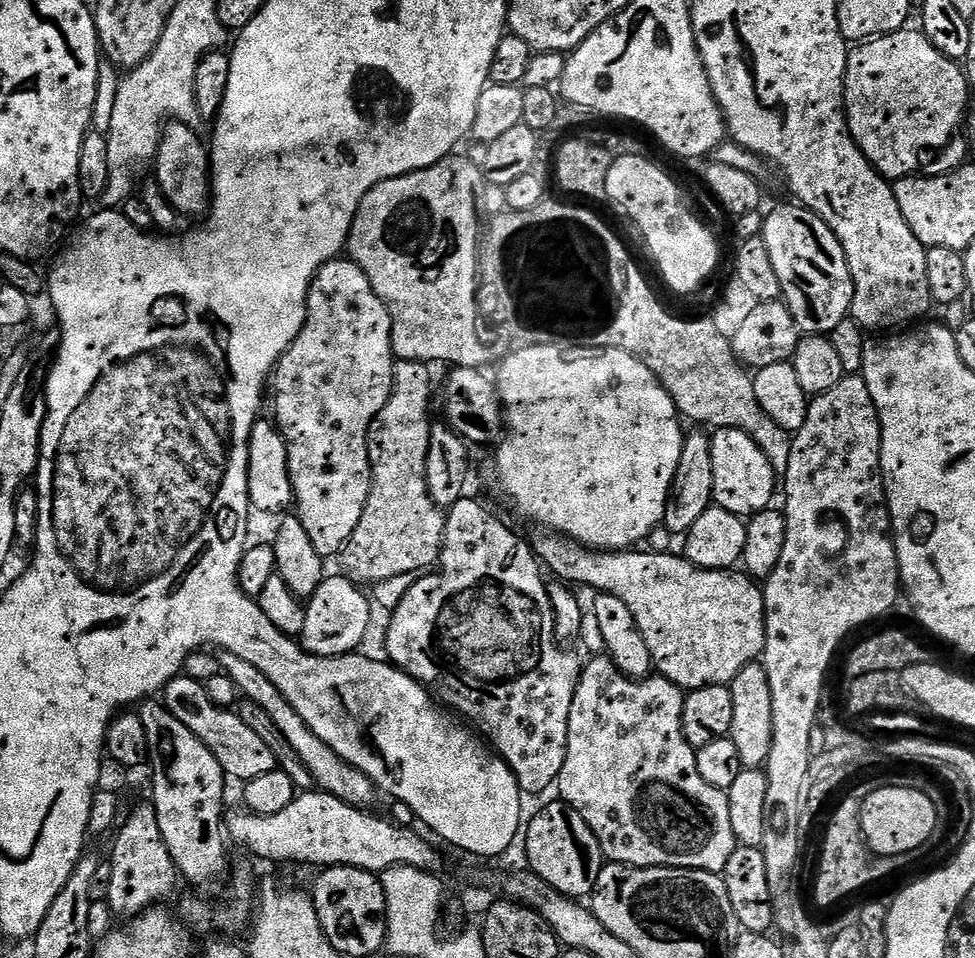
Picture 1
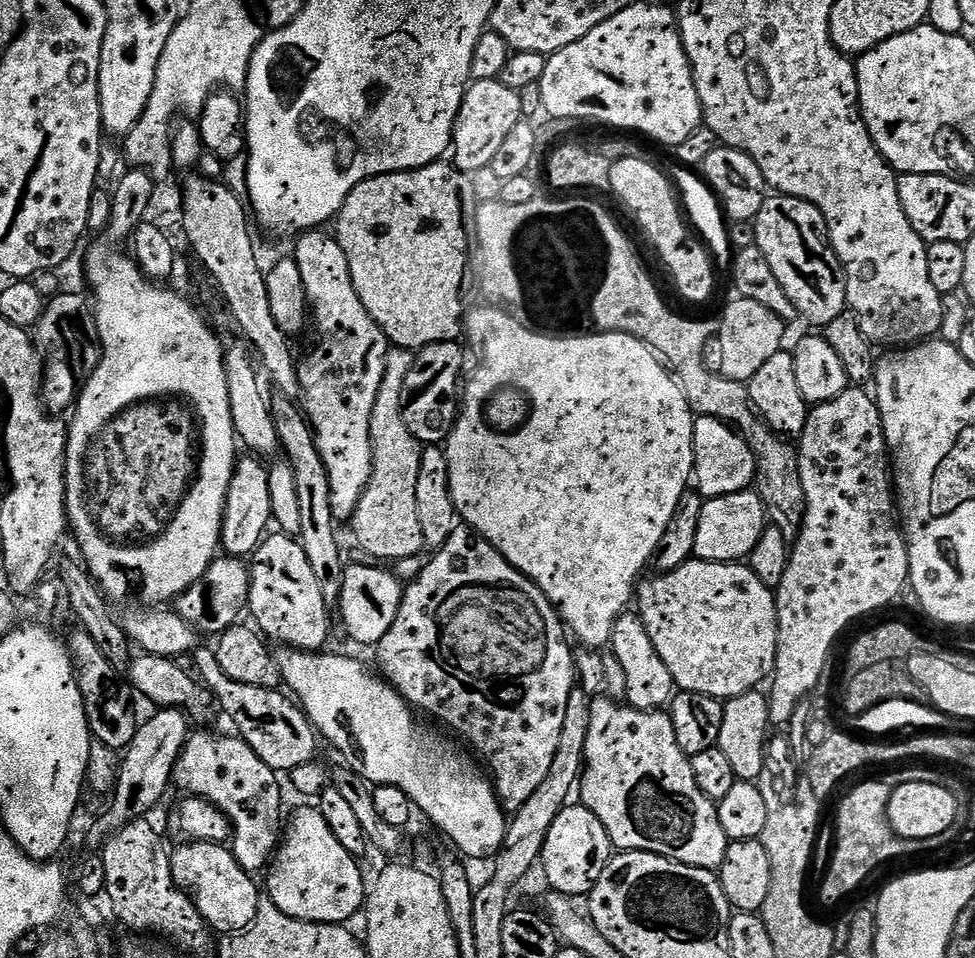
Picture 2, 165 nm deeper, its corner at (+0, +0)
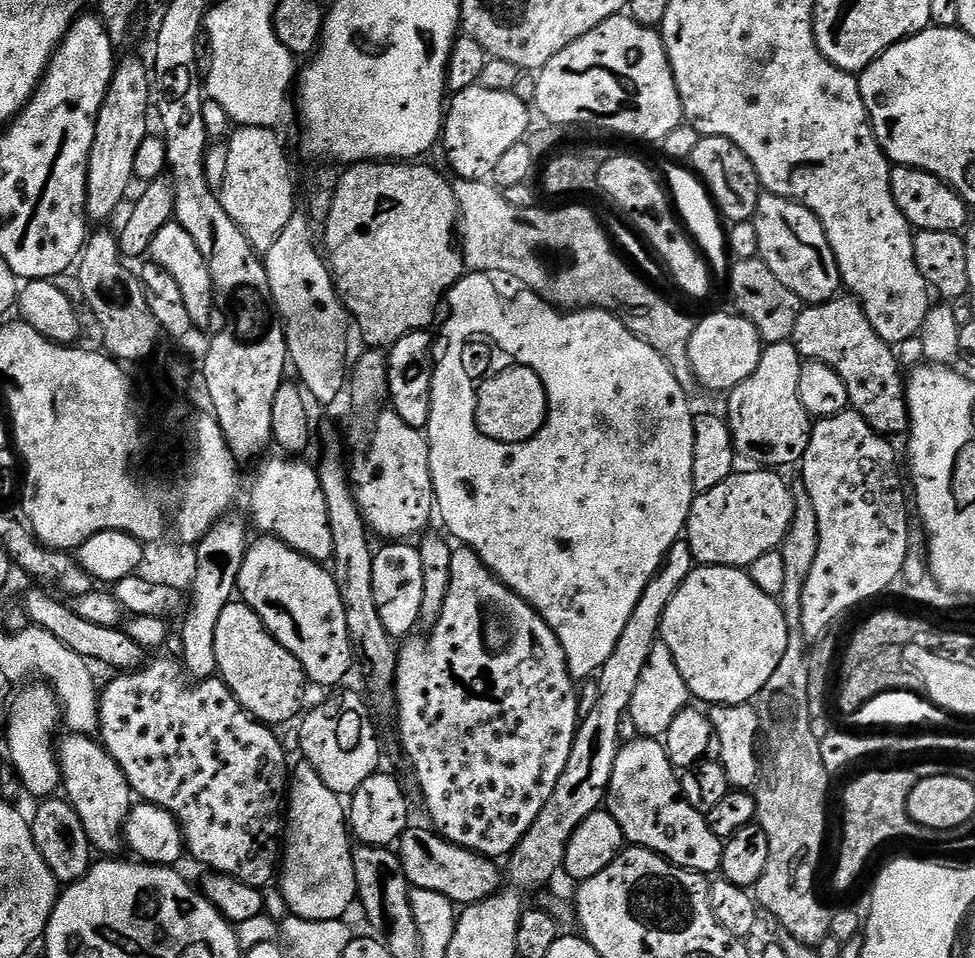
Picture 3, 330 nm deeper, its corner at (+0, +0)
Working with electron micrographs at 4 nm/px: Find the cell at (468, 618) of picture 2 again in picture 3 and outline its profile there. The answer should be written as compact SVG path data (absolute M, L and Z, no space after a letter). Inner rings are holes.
M457 547L450 562L450 588L442 606L438 622L427 633L428 641L423 644L417 638L408 638L399 645L396 657L396 711L394 721L400 727L400 744L416 771L416 780L420 783L420 792L424 795L424 804L428 807L431 827L445 840L468 848L479 856L489 858L507 857L518 846L518 842L530 830L534 818L542 814L542 806L554 794L562 770L566 770L566 761L570 759L570 750L578 727L578 684L568 672L566 654L550 626L532 607L514 590L510 590L478 558L473 548Z

